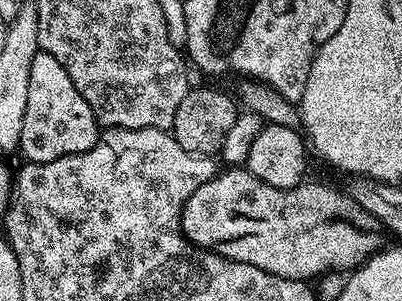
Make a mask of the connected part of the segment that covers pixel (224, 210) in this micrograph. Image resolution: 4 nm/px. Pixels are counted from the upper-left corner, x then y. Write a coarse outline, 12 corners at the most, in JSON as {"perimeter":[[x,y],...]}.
{"perimeter":[[245,168],[182,209],[200,250],[310,280],[378,253],[349,193]]}

